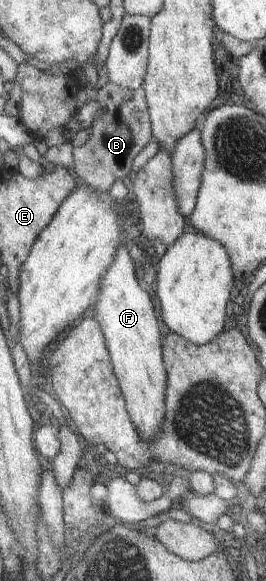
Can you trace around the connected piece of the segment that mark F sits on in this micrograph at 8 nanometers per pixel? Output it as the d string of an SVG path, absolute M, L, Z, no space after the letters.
M125 244L120 246L116 260L100 286L100 298L95 311L104 330L108 350L111 351L115 374L120 378L120 386L128 402L128 412L140 430L140 438L146 449L152 449L159 442L163 436L164 422L167 421L164 338L154 308L150 294L138 284L136 264L130 258L130 251Z

